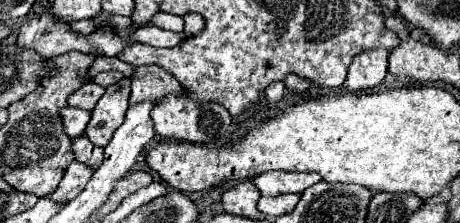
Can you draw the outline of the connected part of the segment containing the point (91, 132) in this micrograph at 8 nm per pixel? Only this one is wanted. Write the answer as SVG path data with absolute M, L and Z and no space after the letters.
M122 78L118 84L106 88L104 96L92 110L92 118L86 128L86 136L92 140L94 146L100 148L108 146L112 132L120 128L122 116L128 110L128 98L130 98L130 78Z

